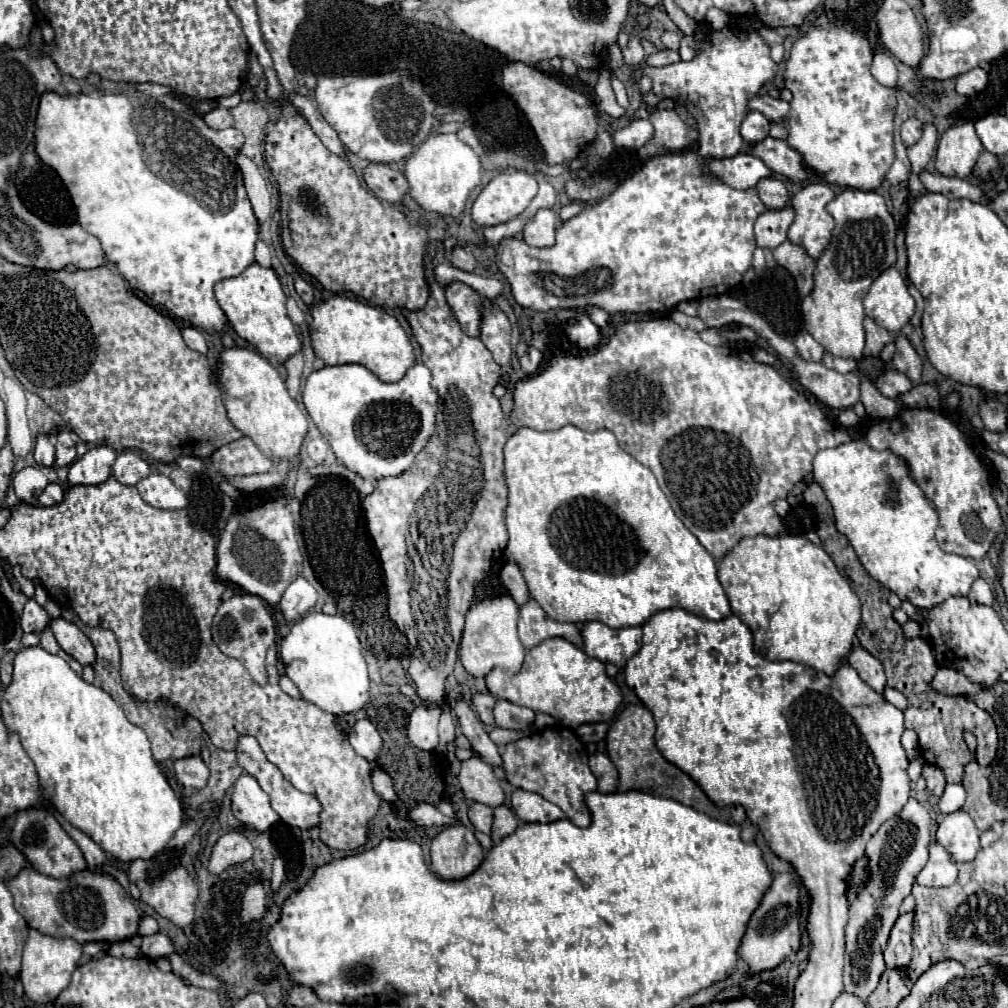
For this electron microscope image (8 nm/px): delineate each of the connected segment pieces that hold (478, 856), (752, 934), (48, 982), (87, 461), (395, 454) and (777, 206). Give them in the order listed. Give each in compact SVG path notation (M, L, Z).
M455 824L443 828L431 842L431 870L441 880L463 880L483 862L485 854L473 830Z
M775 874L771 888L765 892L759 908L747 924L743 944L739 948L741 960L745 960L751 972L763 972L779 966L787 956L797 954L801 948L801 906L799 906L799 888L793 882L791 874Z
M29 930L29 940L23 950L23 966L21 966L21 982L25 986L25 994L39 1004L53 1002L69 986L71 974L77 968L81 956L83 956L83 946L77 940L43 936L35 930Z
M99 444L87 450L81 458L77 458L69 466L69 486L75 484L101 484L111 476L111 464L115 462L117 454L111 446Z
M343 364L343 366L323 366L309 374L303 388L303 404L319 428L319 432L331 444L339 462L349 470L357 472L365 480L377 480L383 476L399 476L411 468L415 456L423 450L423 444L433 432L435 412L439 396L431 388L431 372L423 364L415 364L399 382L383 382L371 370L361 364Z
M765 178L757 184L757 192L767 210L783 210L789 202L787 188L779 178Z

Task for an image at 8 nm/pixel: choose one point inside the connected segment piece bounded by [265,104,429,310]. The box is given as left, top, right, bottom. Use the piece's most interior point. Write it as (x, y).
(338, 231)

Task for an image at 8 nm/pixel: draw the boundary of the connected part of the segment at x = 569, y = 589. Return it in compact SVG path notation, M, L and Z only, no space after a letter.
M563 426L557 432L537 432L531 428L519 428L517 434L513 434L505 444L505 480L509 486L509 504L505 510L505 522L509 530L509 544L505 550L507 560L517 562L523 568L523 576L529 586L529 594L539 602L539 606L559 622L573 622L583 624L589 620L599 620L609 628L627 628L627 626L641 626L645 620L649 620L655 612L667 610L667 608L683 608L689 612L695 612L697 616L709 618L709 620L721 620L731 614L729 600L725 596L723 586L717 580L717 568L711 554L701 546L701 542L685 528L685 524L675 516L667 496L659 488L653 472L637 462L631 454L627 454L613 432L609 430L597 430L597 432L585 432L575 426Z

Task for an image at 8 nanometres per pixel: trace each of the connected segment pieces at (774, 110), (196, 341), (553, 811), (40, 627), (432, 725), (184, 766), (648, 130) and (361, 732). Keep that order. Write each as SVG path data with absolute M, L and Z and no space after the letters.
M753 96L753 98L749 98L749 108L765 114L771 122L779 122L785 118L789 104L783 100L775 100L771 96Z
M189 326L189 328L183 328L181 334L183 334L185 344L187 344L191 350L197 350L197 352L201 352L201 354L207 354L205 338L203 338L203 334L201 334L197 328L191 328L191 326Z
M515 790L511 796L511 808L517 814L519 820L523 822L555 822L565 818L563 810L547 800L543 800L535 792L525 792L525 790Z
M29 598L27 604L25 604L25 610L21 614L21 628L23 628L23 632L37 632L37 634L41 634L47 624L49 624L47 612L33 598Z
M419 706L413 710L407 726L407 738L411 740L413 746L419 750L435 750L437 744L437 722L439 722L439 708L425 708Z
M189 756L175 760L175 776L185 788L201 790L209 782L209 768L201 760L201 756Z
M635 120L621 132L613 134L613 144L617 150L637 150L653 138L653 126L649 120Z
M365 718L365 720L359 720L351 732L349 732L349 742L351 746L355 748L355 752L367 760L375 760L381 746L383 746L383 740L381 740L381 734L377 732L377 728Z

